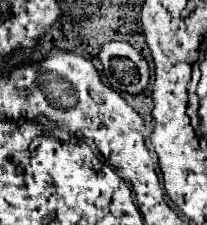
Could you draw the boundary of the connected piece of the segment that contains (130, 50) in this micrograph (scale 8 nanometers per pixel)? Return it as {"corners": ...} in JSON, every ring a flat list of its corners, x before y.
{"corners":[[112,41,102,47,100,63,110,87,118,93,140,95,150,83,150,67,146,59,128,43]]}

